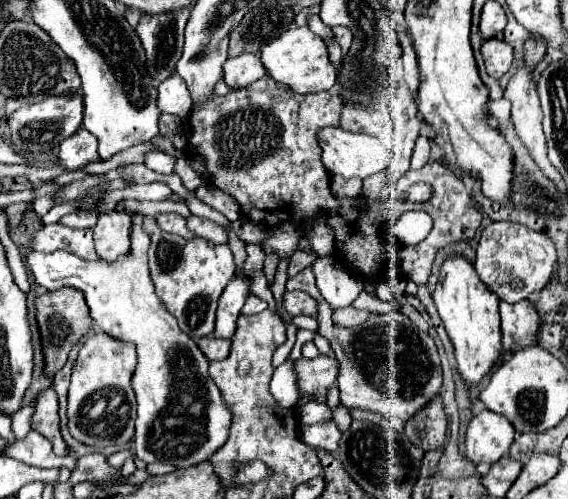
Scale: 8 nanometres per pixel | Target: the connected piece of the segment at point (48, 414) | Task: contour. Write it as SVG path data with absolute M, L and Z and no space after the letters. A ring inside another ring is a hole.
M47 387L35 395L35 413L31 417L31 429L41 433L53 445L55 455L67 455L69 449L59 433L59 407L57 393L53 387Z

